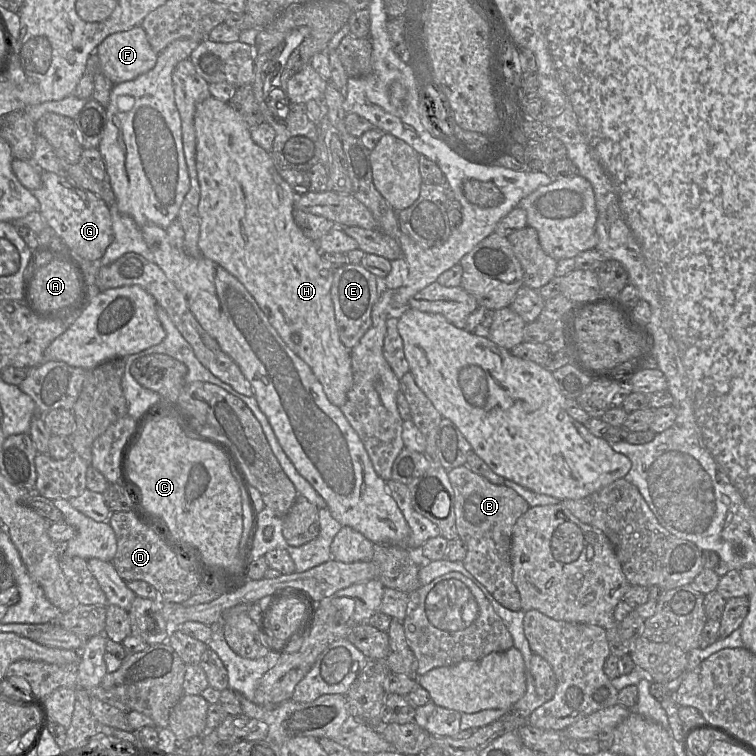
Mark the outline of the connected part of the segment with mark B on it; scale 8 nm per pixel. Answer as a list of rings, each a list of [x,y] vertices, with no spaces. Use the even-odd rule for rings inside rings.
[[[466,465],[449,470],[448,477],[455,496],[456,530],[467,546],[462,561],[465,569],[505,608],[521,610],[520,594],[512,580],[511,543],[514,525],[529,504],[513,489],[491,483]]]

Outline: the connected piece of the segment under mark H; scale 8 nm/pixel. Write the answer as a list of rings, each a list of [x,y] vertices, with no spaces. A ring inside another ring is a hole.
[[[209,96],[204,101],[200,102],[196,106],[194,114],[194,128],[196,136],[196,168],[200,185],[200,201],[198,204],[200,233],[198,247],[201,255],[223,267],[244,285],[286,345],[311,368],[314,375],[322,384],[328,400],[333,405],[341,408],[345,404],[347,394],[353,385],[353,373],[351,365],[351,349],[346,348],[339,338],[339,332],[335,321],[334,304],[331,297],[334,272],[340,265],[326,261],[318,250],[317,242],[305,237],[300,228],[296,225],[293,218],[296,197],[292,188],[280,176],[270,152],[265,151],[253,142],[251,138],[251,129],[229,103],[222,102],[212,96]]]

